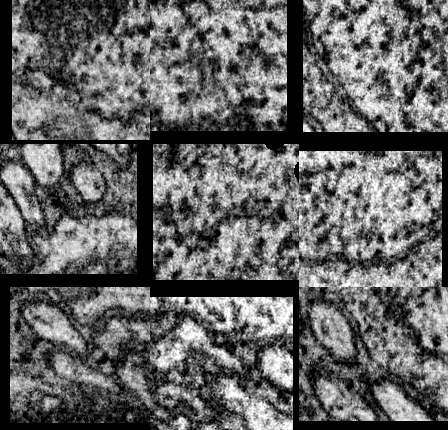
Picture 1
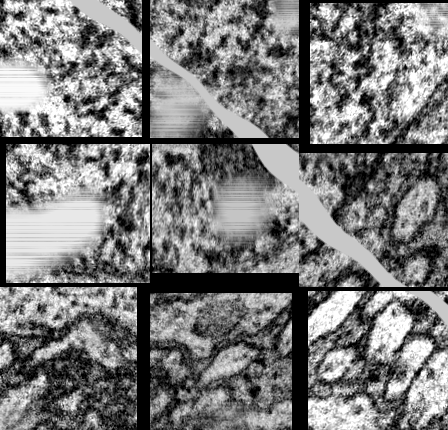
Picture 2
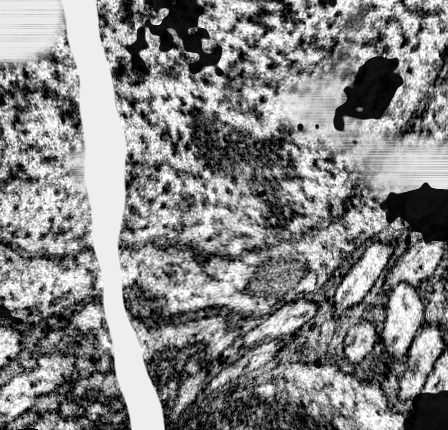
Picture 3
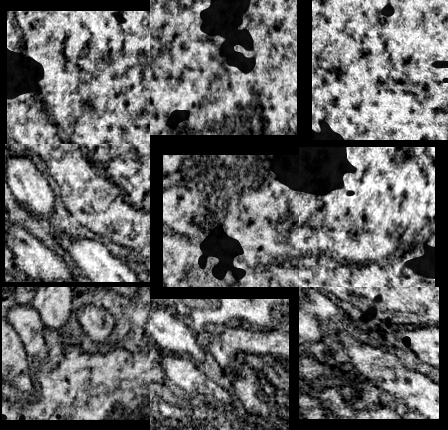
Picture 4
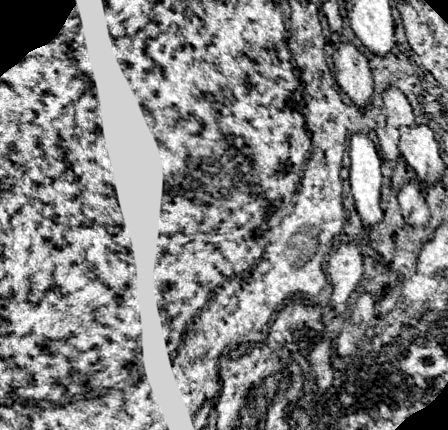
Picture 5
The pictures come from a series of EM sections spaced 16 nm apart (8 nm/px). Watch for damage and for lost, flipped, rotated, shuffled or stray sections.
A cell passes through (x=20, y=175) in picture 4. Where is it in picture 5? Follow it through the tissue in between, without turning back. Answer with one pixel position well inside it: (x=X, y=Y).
(x=354, y=72)

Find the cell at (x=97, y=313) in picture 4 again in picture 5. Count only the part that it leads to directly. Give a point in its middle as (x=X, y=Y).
(x=414, y=208)

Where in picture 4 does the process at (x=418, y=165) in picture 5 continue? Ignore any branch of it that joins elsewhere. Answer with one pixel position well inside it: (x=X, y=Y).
(x=53, y=297)

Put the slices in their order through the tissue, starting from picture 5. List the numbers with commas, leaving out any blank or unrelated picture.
5, 2, 1, 3, 4

